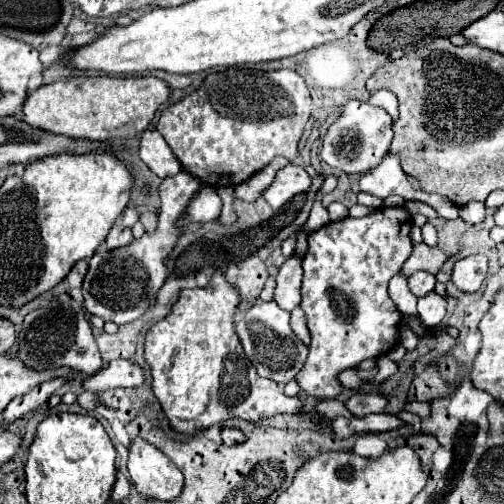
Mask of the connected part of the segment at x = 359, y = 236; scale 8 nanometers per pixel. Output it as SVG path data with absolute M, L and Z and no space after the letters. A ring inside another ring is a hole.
M383 206L363 218L343 218L329 222L317 232L309 234L309 248L303 258L303 288L301 308L307 314L307 326L311 332L309 356L303 370L297 374L301 390L315 398L337 398L343 392L339 372L359 366L359 362L381 356L397 344L401 312L395 308L387 294L387 284L409 258L413 244L409 238L411 216L403 206Z

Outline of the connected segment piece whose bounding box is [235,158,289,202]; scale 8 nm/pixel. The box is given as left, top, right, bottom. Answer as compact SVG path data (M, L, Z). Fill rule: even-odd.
M273 158L273 162L269 162L269 166L265 166L261 172L257 172L253 178L235 186L235 196L241 200L247 200L247 202L257 200L261 196L261 192L271 184L275 172L287 164L289 164L287 158Z

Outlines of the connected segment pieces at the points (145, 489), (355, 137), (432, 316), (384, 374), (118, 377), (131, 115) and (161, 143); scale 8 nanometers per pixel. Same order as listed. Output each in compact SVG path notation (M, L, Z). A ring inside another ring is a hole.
M133 438L127 460L129 476L137 492L145 498L175 500L183 488L181 470L143 438Z
M349 100L343 106L341 116L329 126L327 134L323 136L321 160L331 168L343 170L347 174L365 174L383 160L391 138L391 116L383 108L363 100Z
M429 292L421 296L417 306L419 318L421 322L425 322L425 326L439 326L445 316L445 308L447 308L447 300L441 298L437 292Z
M381 356L381 358L379 358L379 374L375 376L375 380L377 380L377 382L381 382L381 380L389 378L389 376L391 376L391 374L395 374L395 372L397 372L397 364L395 364L395 362L391 362L389 358Z
M113 360L113 362L109 362L107 368L97 372L95 376L89 376L83 382L83 386L85 386L85 390L101 392L107 388L117 388L117 386L137 388L143 382L145 382L145 372L141 366L137 366L131 360Z
M155 76L145 78L69 78L47 84L31 92L23 104L23 116L29 126L63 134L69 138L85 138L93 142L107 142L117 138L133 138L147 130L157 108L169 98L169 88Z
M147 130L143 134L139 156L149 166L149 170L155 172L159 178L169 178L181 172L181 162L175 158L173 150L167 146L167 142L163 140L163 136L157 130L153 132Z

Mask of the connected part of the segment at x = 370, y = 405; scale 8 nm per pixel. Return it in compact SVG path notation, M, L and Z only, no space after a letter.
M355 394L347 402L347 408L355 416L367 416L367 414L381 412L383 406L385 406L385 398L379 398L375 394Z

